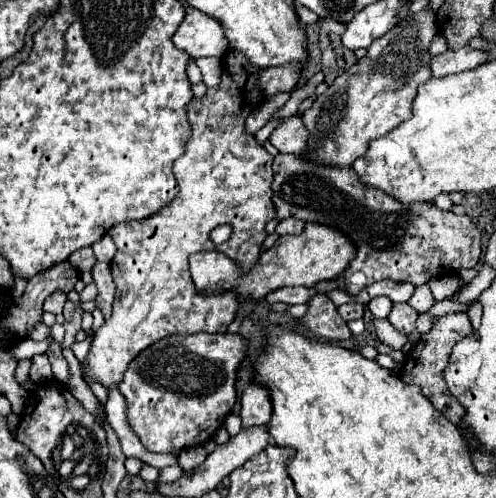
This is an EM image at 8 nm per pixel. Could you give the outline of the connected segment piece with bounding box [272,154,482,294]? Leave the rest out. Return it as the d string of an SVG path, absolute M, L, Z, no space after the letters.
M278 154L274 158L274 182L272 182L272 202L276 220L282 218L300 218L308 222L320 222L342 230L346 236L352 238L356 244L356 258L354 264L344 270L344 282L348 294L358 294L366 286L378 280L396 280L396 282L410 282L414 286L426 284L432 276L442 274L456 274L462 268L474 268L480 260L480 230L468 216L458 216L448 210L440 210L430 202L424 204L410 204L404 206L396 198L382 194L382 190L374 190L372 186L364 186L358 174L352 168L328 168L328 166L314 166L302 162L294 154Z

